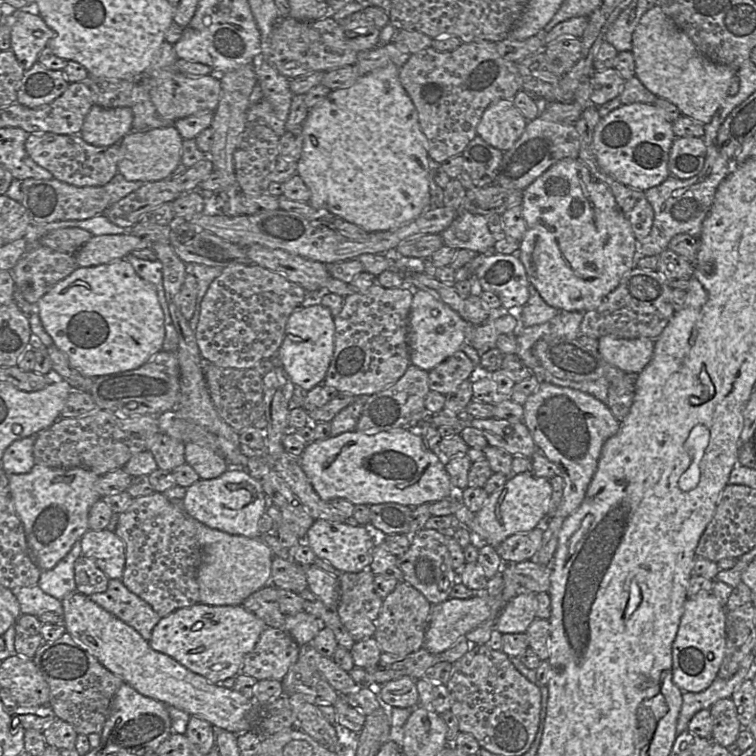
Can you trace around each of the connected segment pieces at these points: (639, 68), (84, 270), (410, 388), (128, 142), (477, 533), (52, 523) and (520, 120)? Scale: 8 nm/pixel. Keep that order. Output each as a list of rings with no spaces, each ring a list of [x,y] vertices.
[[[655,5],[639,21],[632,36],[635,75],[659,98],[676,105],[683,116],[706,125],[711,122],[726,96],[737,70],[705,57],[692,40]]]
[[[125,258],[96,266],[78,266],[39,299],[36,312],[55,346],[66,354],[73,367],[87,377],[96,378],[139,368],[162,350],[164,312],[156,286],[142,279]]]
[[[410,364],[404,375],[393,385],[371,396],[357,396],[365,397],[365,399],[364,408],[359,417],[356,430],[363,433],[378,433],[391,430],[414,431],[413,428],[423,423],[426,419],[427,411],[425,409],[425,398],[430,391],[428,375],[428,371],[423,370],[413,364]]]
[[[173,124],[145,131],[130,131],[119,142],[118,173],[128,181],[144,183],[170,178],[181,164],[183,140]]]
[[[533,475],[509,476],[505,484],[490,494],[482,509],[475,514],[469,531],[479,543],[496,548],[511,535],[533,530],[539,520],[546,517],[547,503],[552,494],[549,480]]]
[[[35,464],[28,473],[8,475],[10,497],[24,525],[31,556],[41,571],[55,567],[69,553],[74,543],[90,529],[89,510],[96,501],[101,499],[96,490],[98,478],[99,476],[92,471],[81,467],[59,469],[42,464]]]
[[[500,99],[487,106],[476,127],[476,134],[491,146],[505,152],[522,136],[528,120],[511,99]]]

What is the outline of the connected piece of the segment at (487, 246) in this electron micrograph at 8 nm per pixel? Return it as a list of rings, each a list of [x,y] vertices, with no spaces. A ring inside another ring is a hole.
[[[458,211],[456,218],[447,229],[440,233],[444,245],[459,249],[469,249],[478,254],[494,253],[496,243],[487,225],[487,217],[469,211]]]

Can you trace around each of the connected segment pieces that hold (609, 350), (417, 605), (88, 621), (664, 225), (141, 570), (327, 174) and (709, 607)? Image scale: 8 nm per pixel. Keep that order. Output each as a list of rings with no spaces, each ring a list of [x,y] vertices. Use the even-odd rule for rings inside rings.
[[[607,335],[597,340],[600,355],[628,374],[639,374],[653,357],[655,339],[624,339]]]
[[[405,581],[383,600],[376,620],[374,638],[382,653],[405,656],[423,647],[424,635],[429,622],[432,604],[417,589]]]
[[[74,591],[67,594],[61,602],[62,623],[66,631],[104,667],[140,694],[208,721],[215,729],[234,734],[253,730],[258,713],[258,706],[253,699],[246,698],[234,689],[211,683],[172,657],[155,651],[134,628],[100,607],[88,596]]]
[[[705,142],[705,145],[705,162],[698,175],[689,179],[679,179],[670,175],[660,185],[644,191],[653,208],[654,221],[649,235],[640,242],[636,240],[633,268],[638,268],[638,261],[645,256],[659,256],[668,249],[670,240],[677,234],[700,237],[703,221],[711,209],[717,187],[731,173],[733,165],[732,160],[720,154],[716,144]]]
[[[163,493],[133,498],[124,512],[118,515],[115,534],[125,543],[126,562],[122,583],[147,602],[161,617],[175,610],[199,603],[197,571],[202,561],[202,551],[190,516],[173,505]]]
[[[389,63],[383,68],[362,75],[348,88],[331,90],[319,104],[309,110],[302,124],[303,146],[300,159],[297,162],[297,175],[302,178],[303,182],[310,190],[311,197],[308,203],[317,210],[326,210],[334,216],[338,216],[343,220],[356,224],[368,233],[395,230],[415,220],[426,209],[437,208],[430,207],[431,195],[429,190],[429,155],[427,139],[421,131],[417,109],[400,82],[399,70],[400,68],[395,64]]]
[[[701,591],[686,600],[672,645],[672,679],[682,691],[705,690],[717,677],[726,652],[726,618],[726,608],[712,592]]]

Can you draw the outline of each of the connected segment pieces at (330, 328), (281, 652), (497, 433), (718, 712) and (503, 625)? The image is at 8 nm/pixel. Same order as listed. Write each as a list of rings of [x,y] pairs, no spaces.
[[[318,299],[296,308],[290,315],[286,323],[284,340],[277,351],[277,359],[294,385],[308,392],[323,383],[334,354],[334,347],[334,316]]]
[[[266,628],[243,660],[240,673],[261,680],[281,680],[299,658],[300,646],[282,629]]]
[[[496,418],[467,419],[468,425],[485,436],[488,445],[504,449],[511,455],[523,455],[530,459],[538,449],[523,421],[515,423]]]
[[[732,698],[717,700],[711,707],[712,738],[724,747],[736,742],[743,728],[738,716],[736,706]]]
[[[522,591],[511,599],[495,621],[495,630],[501,634],[525,633],[536,617],[537,593]]]

